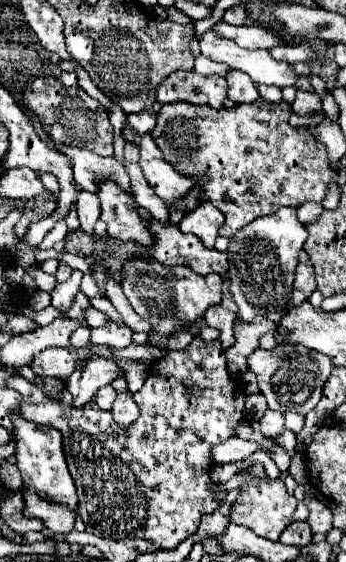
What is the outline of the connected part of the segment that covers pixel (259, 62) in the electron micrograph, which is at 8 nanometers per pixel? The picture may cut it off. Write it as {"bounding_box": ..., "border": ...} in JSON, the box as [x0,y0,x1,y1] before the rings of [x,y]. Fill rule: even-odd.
{"bounding_box":[200,30,310,90],"border":[[[208,30],[206,34],[202,34],[200,38],[200,50],[204,56],[208,56],[210,60],[216,60],[216,62],[224,62],[228,64],[230,68],[236,68],[236,70],[242,70],[246,72],[256,84],[274,84],[274,86],[296,86],[296,88],[304,88],[304,90],[310,90],[310,82],[308,78],[304,76],[298,76],[294,74],[294,70],[286,64],[286,62],[276,62],[268,50],[244,50],[240,48],[234,40],[228,40],[228,38],[220,38],[214,30]]]}

